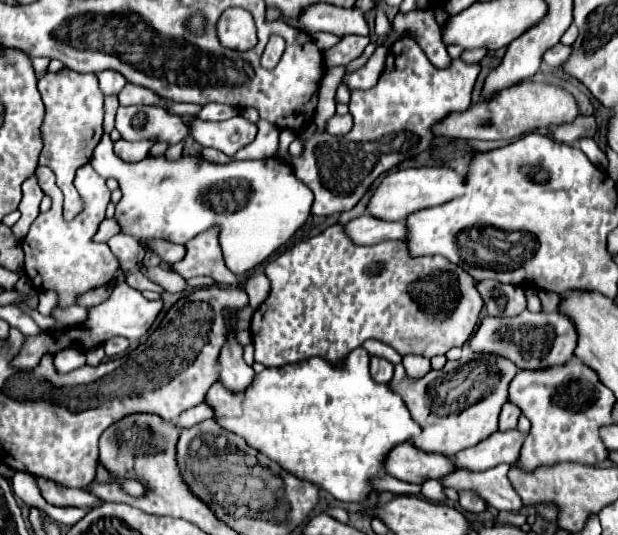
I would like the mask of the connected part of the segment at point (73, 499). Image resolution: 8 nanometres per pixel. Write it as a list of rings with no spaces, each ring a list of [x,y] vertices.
[[[37,479],[41,495],[45,497],[47,503],[57,505],[57,507],[99,507],[103,501],[83,489],[69,489],[69,487],[57,487],[57,483],[47,483],[47,479]]]

